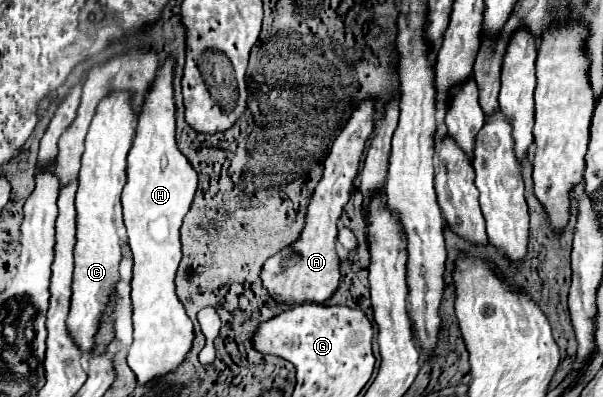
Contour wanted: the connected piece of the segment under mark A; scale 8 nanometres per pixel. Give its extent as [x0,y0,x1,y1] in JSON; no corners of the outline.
[261,100,373,304]

